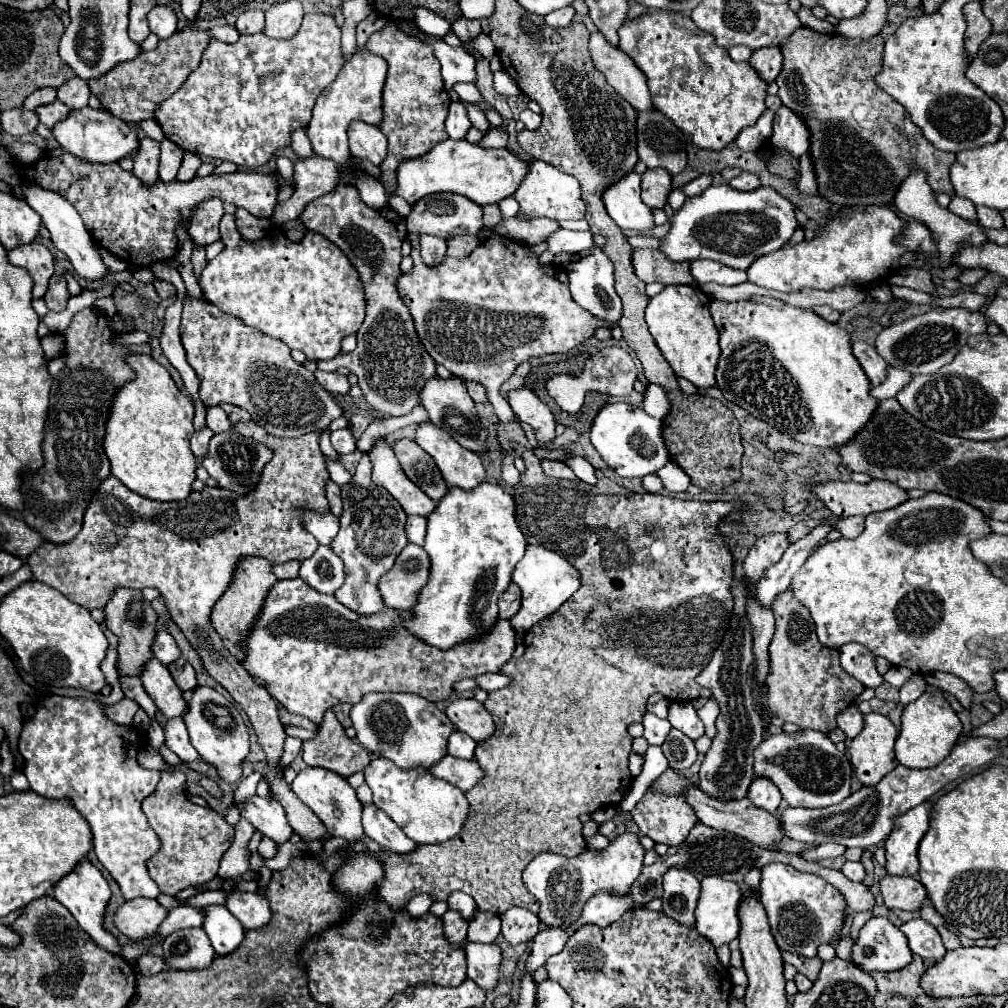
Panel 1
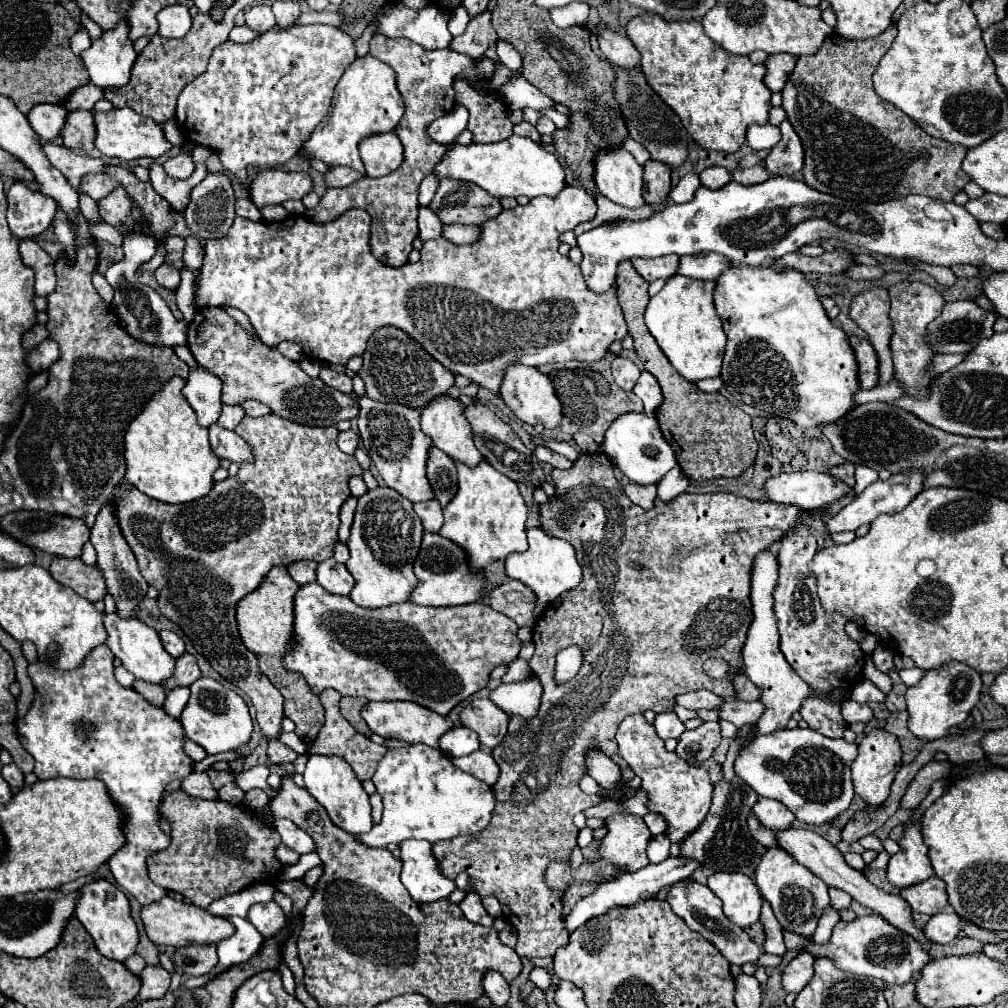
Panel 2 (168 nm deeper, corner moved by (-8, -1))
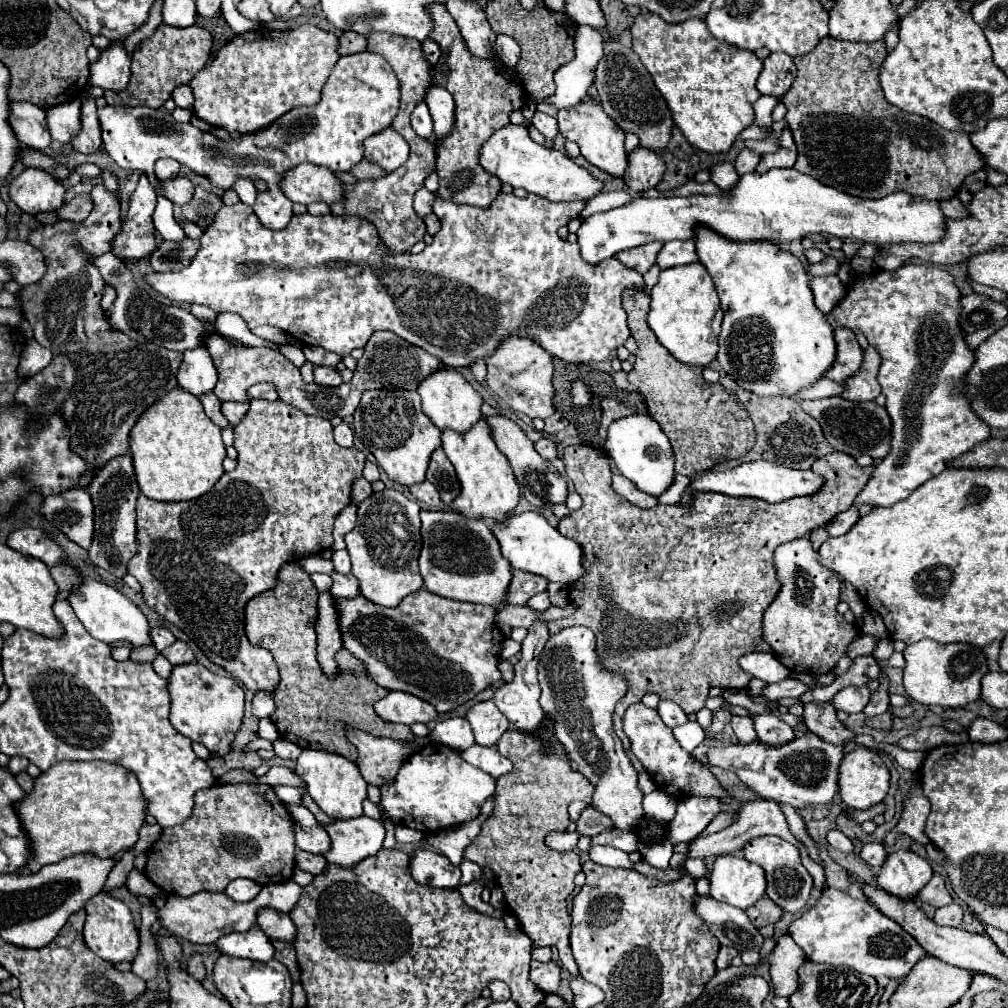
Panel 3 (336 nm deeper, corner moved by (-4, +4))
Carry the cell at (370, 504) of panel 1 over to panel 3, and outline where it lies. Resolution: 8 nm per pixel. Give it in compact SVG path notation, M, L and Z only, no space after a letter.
M386 488L384 492L374 492L372 498L368 498L368 502L362 502L358 506L358 522L356 528L346 534L346 550L352 560L352 574L360 580L362 596L380 606L398 606L404 596L424 586L424 580L420 578L418 570L418 556L422 550L420 504L392 488Z

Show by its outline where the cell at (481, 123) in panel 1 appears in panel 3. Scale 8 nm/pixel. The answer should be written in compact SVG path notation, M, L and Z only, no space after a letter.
M430 4L426 8L426 14L432 18L432 32L428 38L440 46L442 54L446 54L448 64L446 74L442 72L440 64L436 64L432 70L432 80L434 84L444 86L456 102L454 128L446 138L436 142L436 174L440 178L438 196L458 204L488 208L492 200L496 200L502 182L480 166L480 148L496 130L510 124L512 110L524 108L526 90L518 80L502 76L494 60L478 58L468 50L454 18L448 14L444 4Z

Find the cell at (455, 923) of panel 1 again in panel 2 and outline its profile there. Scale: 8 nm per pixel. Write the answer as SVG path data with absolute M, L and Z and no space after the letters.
M470 891L470 893L466 895L466 899L460 903L460 909L462 909L462 913L464 913L464 917L466 917L468 921L478 923L478 925L484 925L484 927L490 927L494 921L492 921L492 917L484 911L484 907L482 907L480 901L482 901L480 895L476 895L474 891Z

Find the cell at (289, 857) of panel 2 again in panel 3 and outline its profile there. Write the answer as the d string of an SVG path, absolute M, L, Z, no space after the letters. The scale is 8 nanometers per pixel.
M298 850L296 852L296 866L304 872L310 872L312 876L318 876L322 874L322 870L326 868L326 858L324 856L314 856L314 854L308 854L308 852L302 852Z

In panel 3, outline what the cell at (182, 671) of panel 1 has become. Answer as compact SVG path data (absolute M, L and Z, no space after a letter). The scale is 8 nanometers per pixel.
M176 640L172 646L168 646L166 650L162 650L162 654L170 660L170 664L188 664L188 662L192 662L194 660L194 654L192 654L192 650L188 648L188 644L186 642L182 642L182 640Z

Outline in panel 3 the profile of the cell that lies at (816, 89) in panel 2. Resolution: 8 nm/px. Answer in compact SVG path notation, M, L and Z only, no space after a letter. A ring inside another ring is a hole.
M826 36L818 42L818 46L802 56L794 58L794 64L798 68L798 76L792 84L792 88L786 92L782 102L788 108L786 122L788 128L792 130L794 142L798 146L798 160L794 164L796 170L814 176L816 180L858 196L858 198L884 198L892 192L898 192L898 188L908 186L906 180L914 180L910 176L918 176L916 182L910 184L912 190L902 190L908 192L910 196L926 198L926 200L948 200L954 198L966 176L978 172L984 168L984 158L976 152L976 148L970 142L970 136L966 132L956 132L954 140L948 140L946 136L952 136L944 132L940 126L926 122L918 114L904 114L902 110L896 112L896 106L892 106L882 92L880 86L880 66L886 58L886 44L874 42L846 42L846 40L836 40L832 36ZM900 128L910 128L912 132L896 132ZM946 134L946 136L942 136ZM952 150L952 156L948 154ZM930 154L936 154L934 158Z

